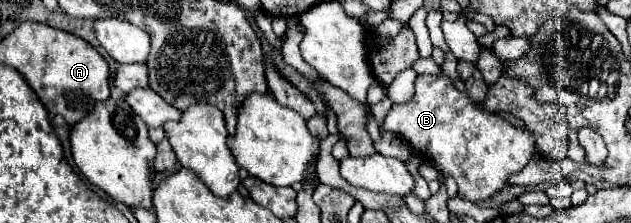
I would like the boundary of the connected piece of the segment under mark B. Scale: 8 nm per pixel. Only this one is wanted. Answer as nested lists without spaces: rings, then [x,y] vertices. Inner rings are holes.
[[[441,72],[439,76],[433,76],[433,74],[417,76],[415,96],[405,104],[391,106],[389,114],[383,120],[383,130],[399,134],[419,156],[435,162],[441,174],[451,176],[457,182],[459,198],[469,202],[487,200],[497,190],[501,190],[507,178],[519,172],[521,168],[525,168],[525,164],[533,158],[533,152],[535,152],[535,134],[525,124],[513,126],[501,116],[479,108],[465,92],[455,88],[453,80],[445,72]]]

